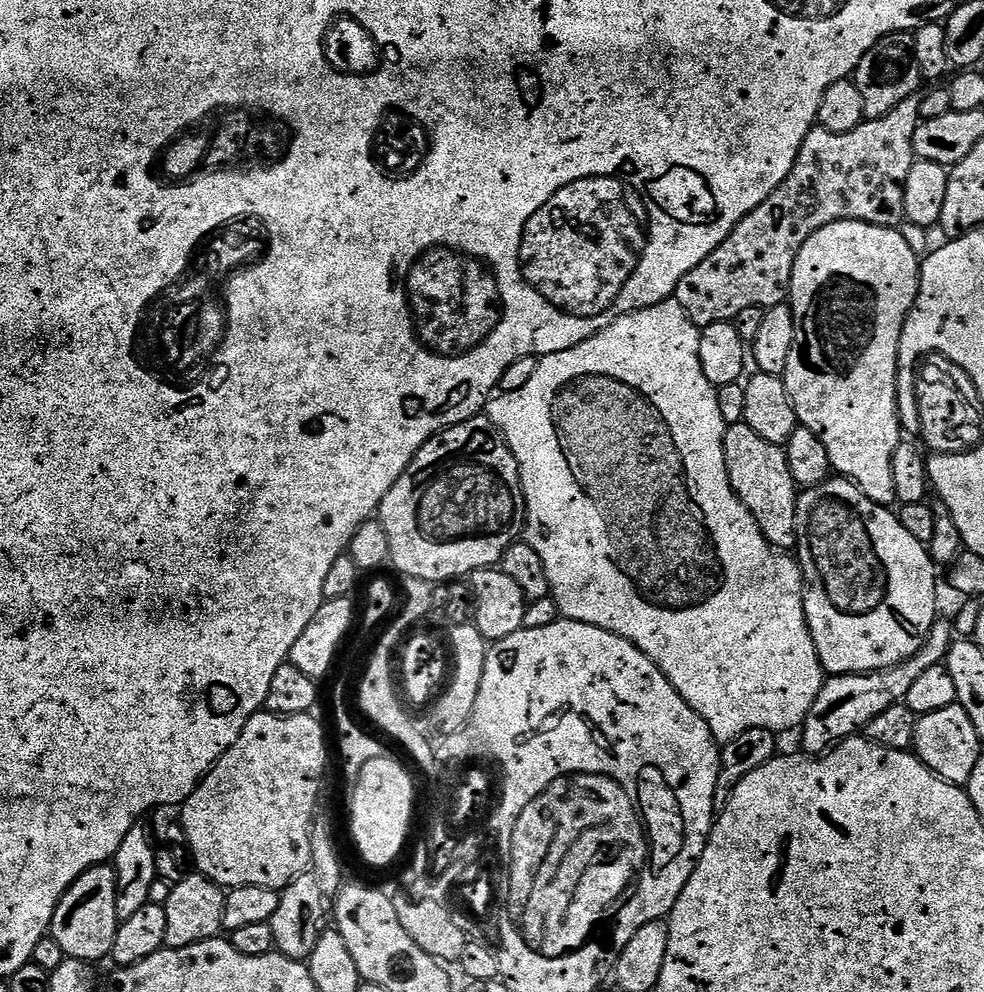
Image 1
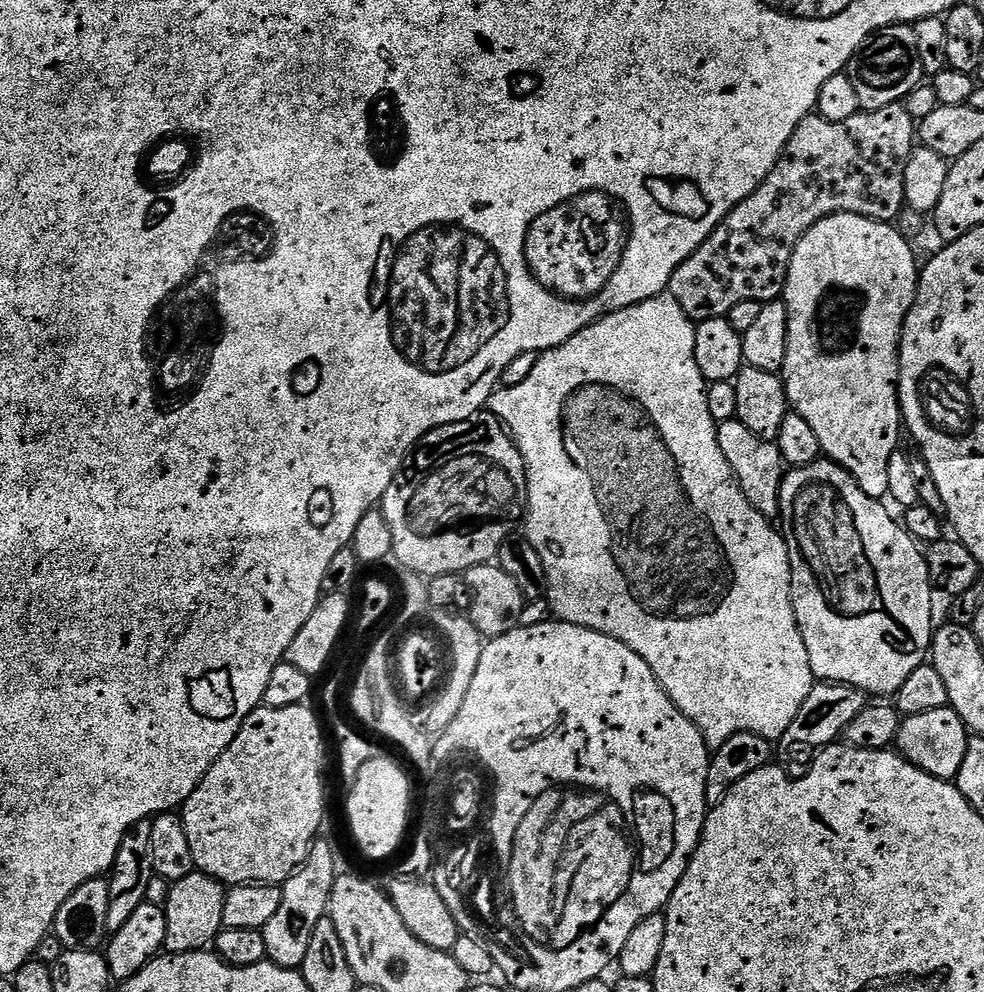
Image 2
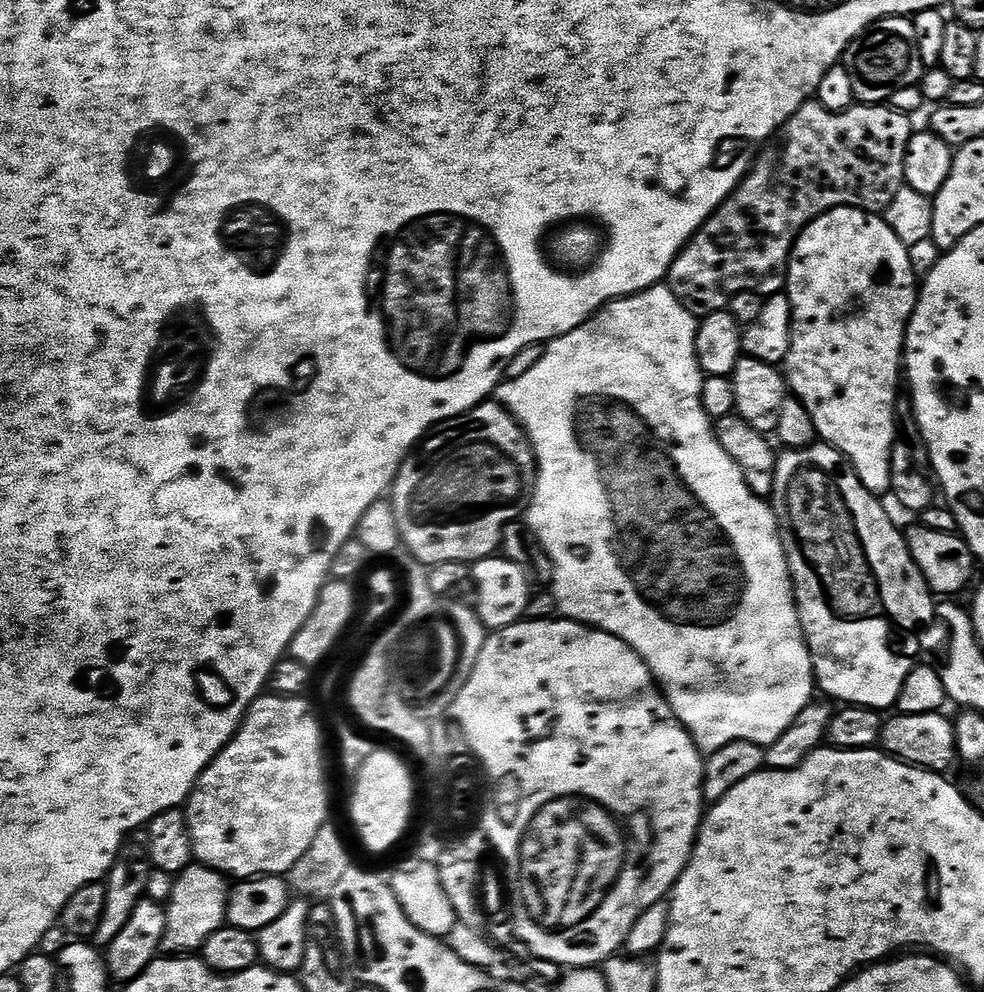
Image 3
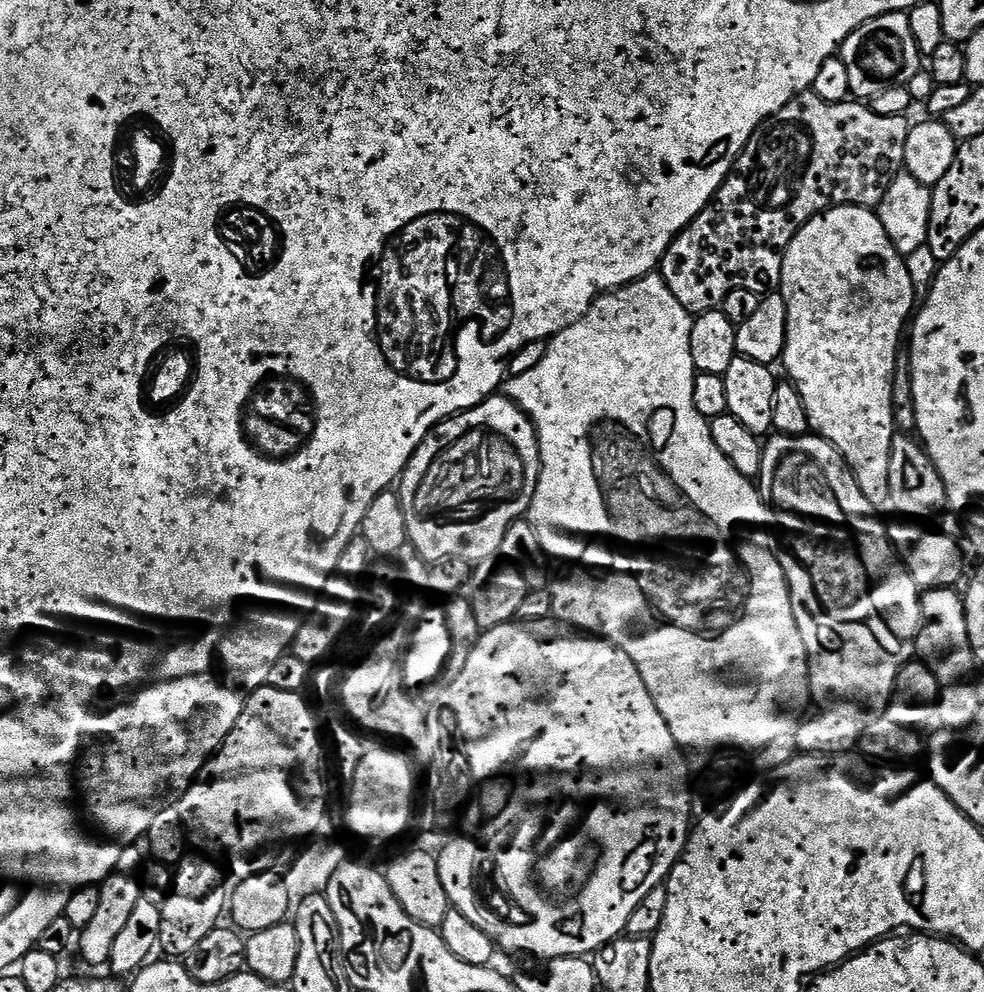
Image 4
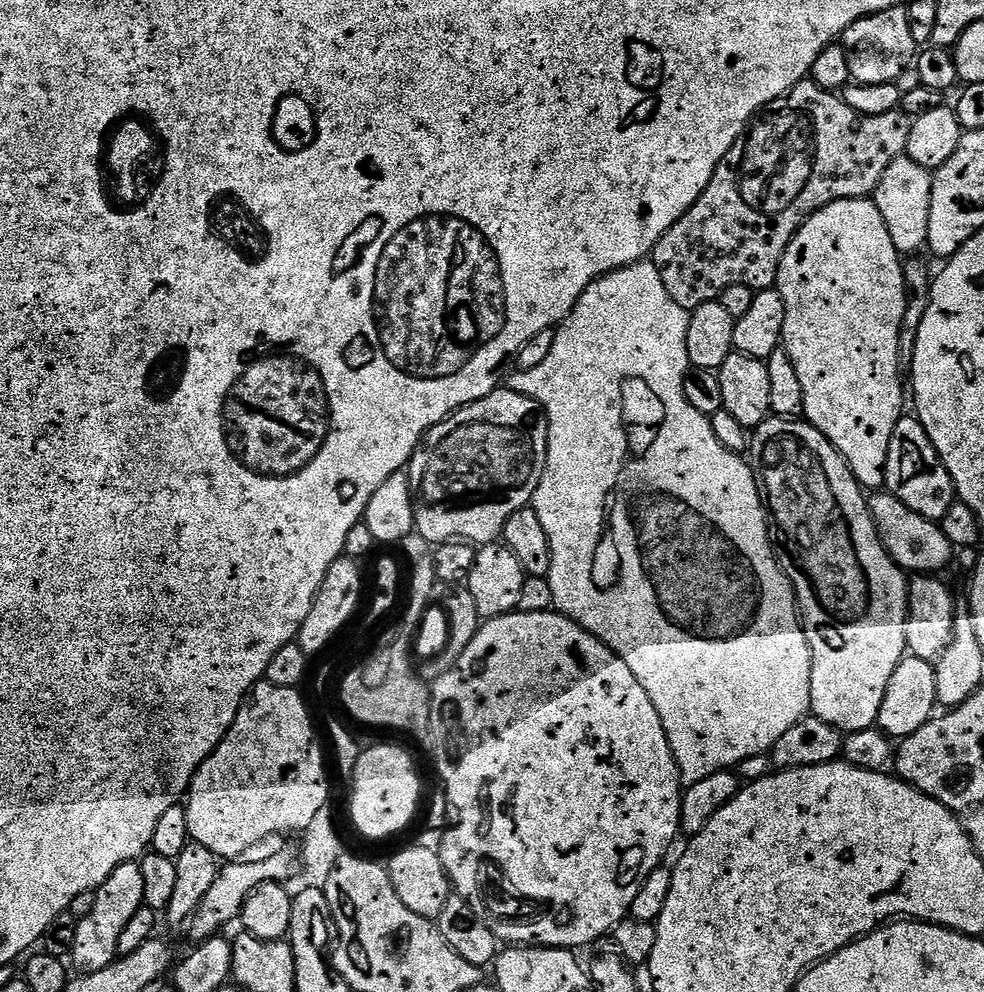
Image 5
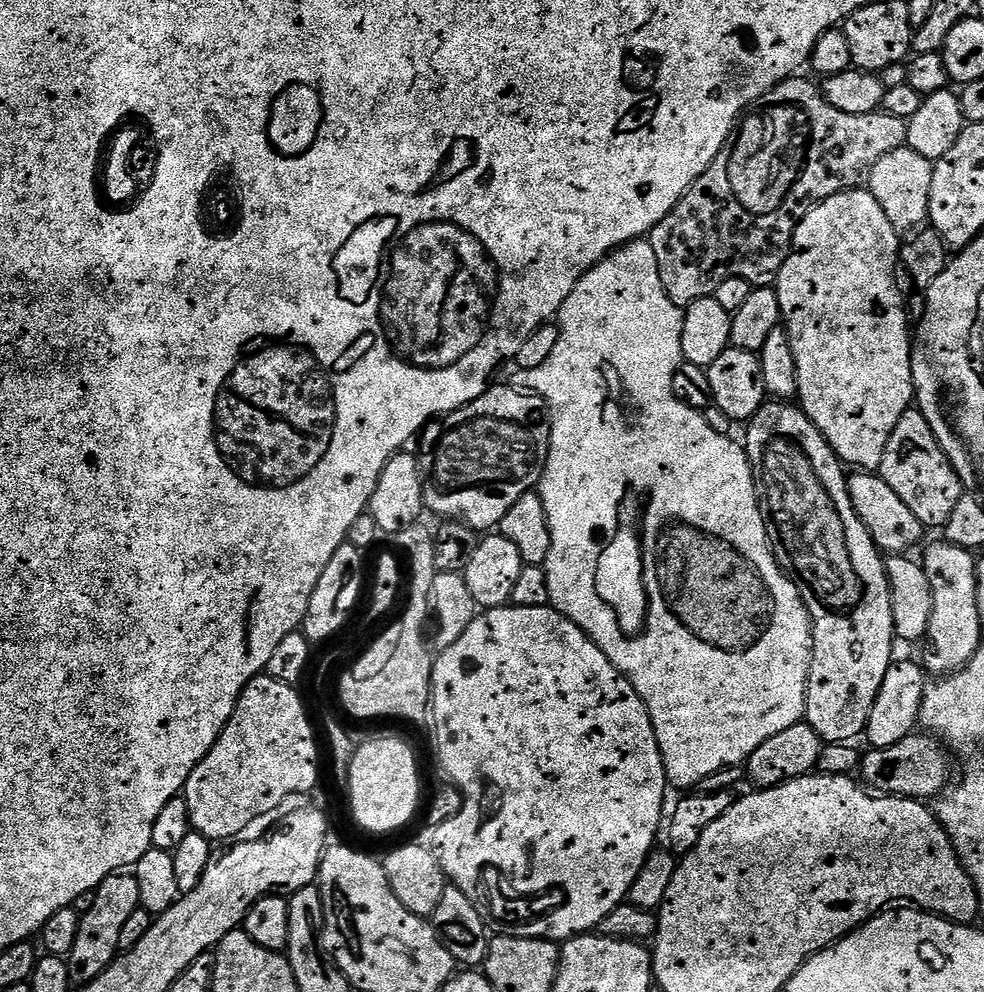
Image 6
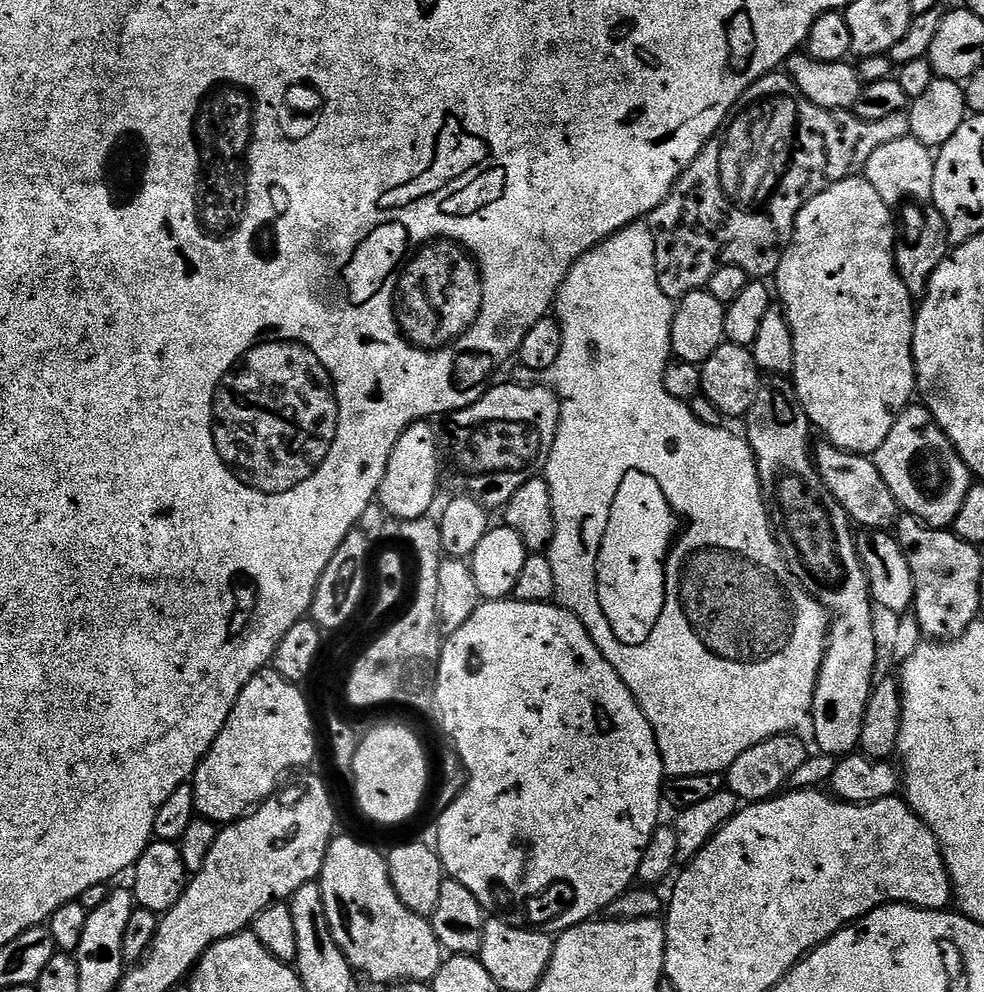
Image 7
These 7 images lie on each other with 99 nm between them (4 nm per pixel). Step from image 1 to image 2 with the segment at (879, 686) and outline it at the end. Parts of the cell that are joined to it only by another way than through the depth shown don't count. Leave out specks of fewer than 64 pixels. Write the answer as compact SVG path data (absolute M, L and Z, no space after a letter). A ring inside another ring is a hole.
M813 683L810 698L806 698L806 702L802 702L802 710L798 710L798 718L794 718L794 722L790 722L790 730L786 730L786 734L775 741L774 752L779 763L784 766L811 764L817 752L829 744L837 743L847 733L850 722L862 714L865 703L865 693L859 692L854 686Z

